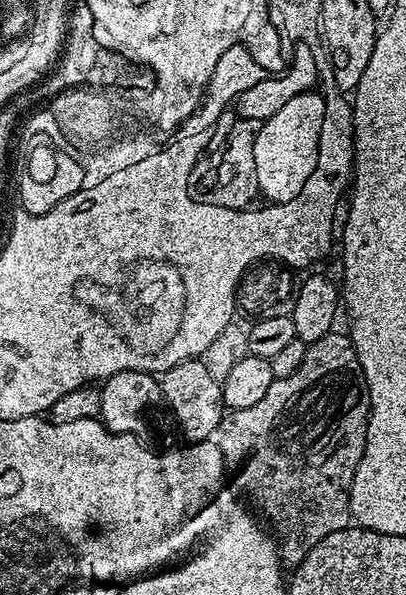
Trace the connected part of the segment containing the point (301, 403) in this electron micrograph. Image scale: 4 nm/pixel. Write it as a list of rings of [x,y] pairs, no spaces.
[[[338,332],[326,334],[321,336],[321,340],[310,343],[305,352],[305,360],[301,360],[301,368],[297,368],[297,372],[293,372],[293,376],[277,378],[273,384],[269,384],[269,392],[265,392],[263,399],[258,404],[253,404],[253,408],[224,413],[213,441],[221,452],[226,473],[233,479],[234,485],[240,491],[243,489],[259,505],[258,513],[260,515],[263,513],[271,521],[270,529],[273,531],[273,537],[279,548],[279,561],[283,563],[284,567],[299,566],[301,560],[305,560],[305,556],[309,556],[309,552],[313,552],[313,548],[317,548],[317,544],[321,544],[321,540],[325,540],[325,536],[346,530],[348,526],[352,525],[353,519],[349,508],[350,488],[353,484],[353,476],[357,472],[357,464],[361,464],[361,456],[365,452],[367,419],[370,417],[371,401],[367,391],[367,381],[363,375],[355,346],[346,333],[338,334]]]

